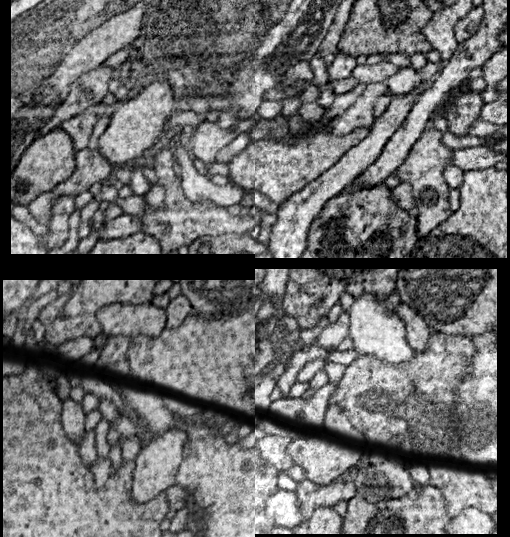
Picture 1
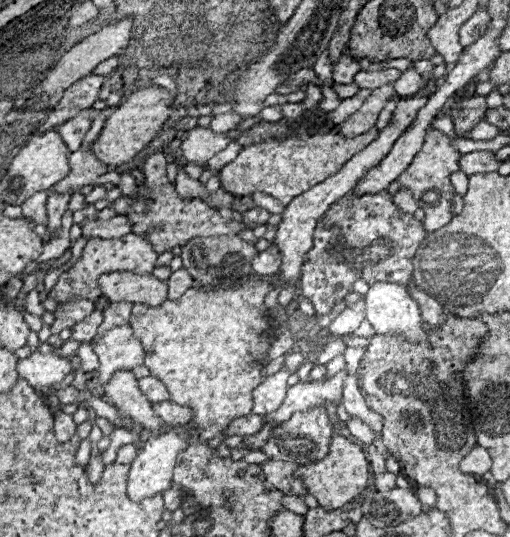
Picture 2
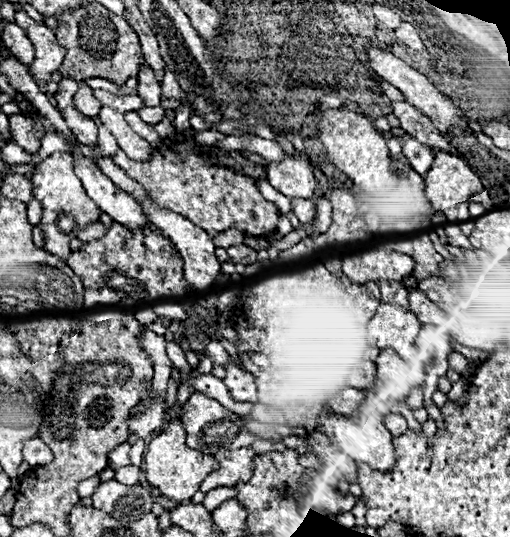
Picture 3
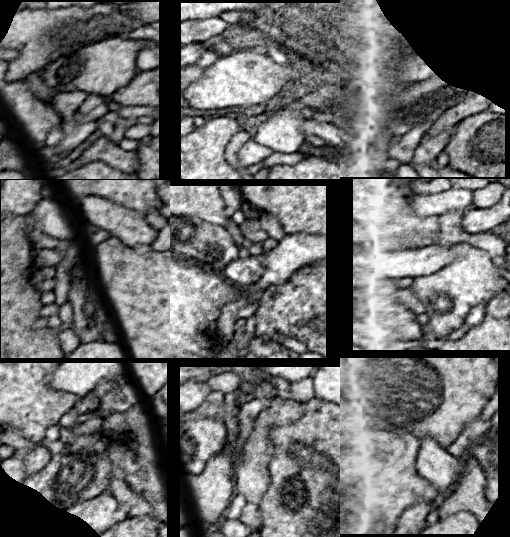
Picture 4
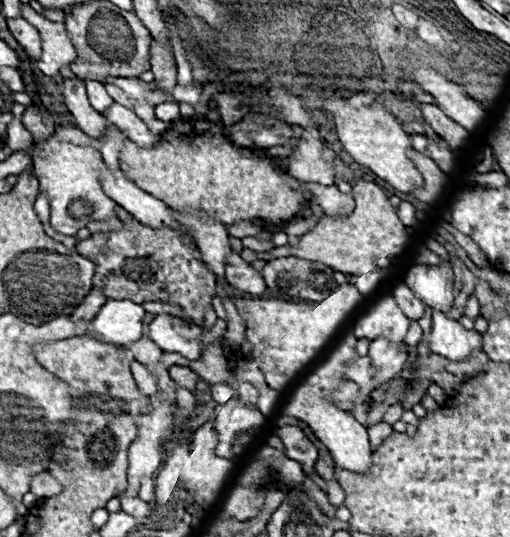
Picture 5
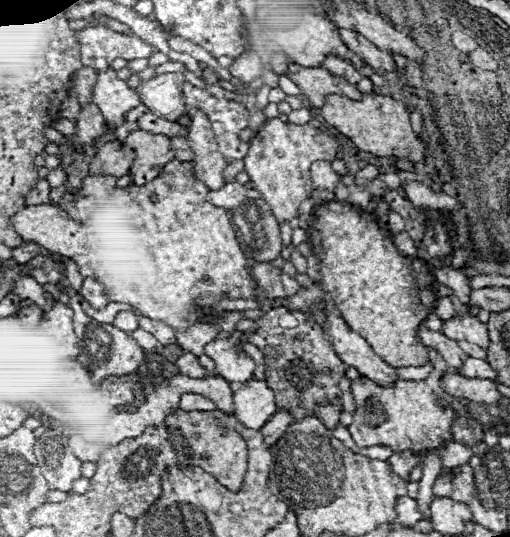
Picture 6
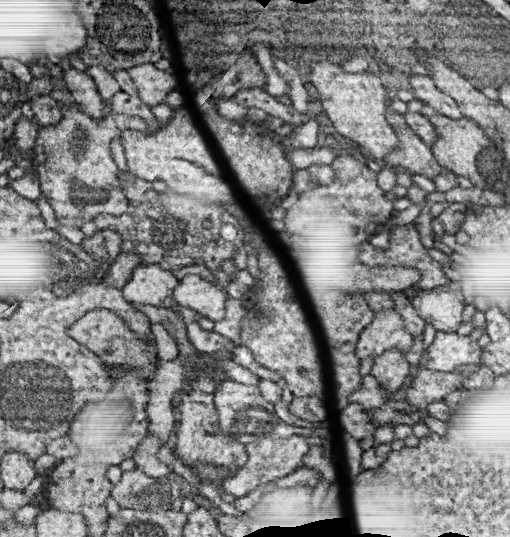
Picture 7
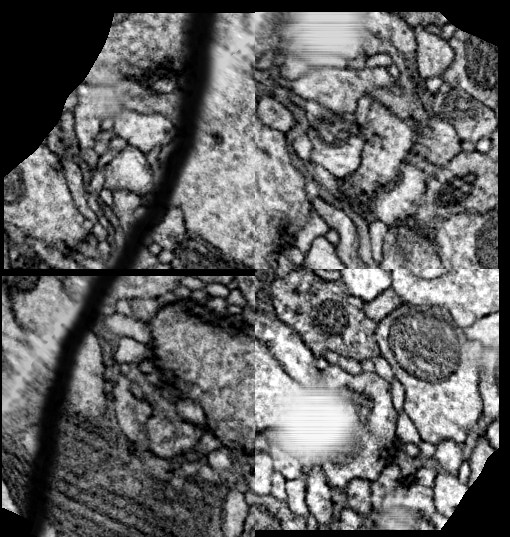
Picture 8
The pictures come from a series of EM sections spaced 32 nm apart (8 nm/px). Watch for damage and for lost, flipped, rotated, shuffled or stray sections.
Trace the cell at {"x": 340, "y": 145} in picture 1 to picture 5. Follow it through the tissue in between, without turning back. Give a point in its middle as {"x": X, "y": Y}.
{"x": 201, "y": 171}

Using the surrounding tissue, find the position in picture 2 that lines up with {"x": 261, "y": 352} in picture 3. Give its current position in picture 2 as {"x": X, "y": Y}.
{"x": 250, "y": 366}

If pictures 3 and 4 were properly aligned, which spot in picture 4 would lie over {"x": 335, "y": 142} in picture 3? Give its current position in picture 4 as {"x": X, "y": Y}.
{"x": 258, "y": 86}

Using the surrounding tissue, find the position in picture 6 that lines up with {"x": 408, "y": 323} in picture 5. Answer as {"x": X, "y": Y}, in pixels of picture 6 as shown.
{"x": 135, "y": 131}

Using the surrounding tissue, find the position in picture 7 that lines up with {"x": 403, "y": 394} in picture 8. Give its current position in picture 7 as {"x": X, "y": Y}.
{"x": 45, "y": 220}

